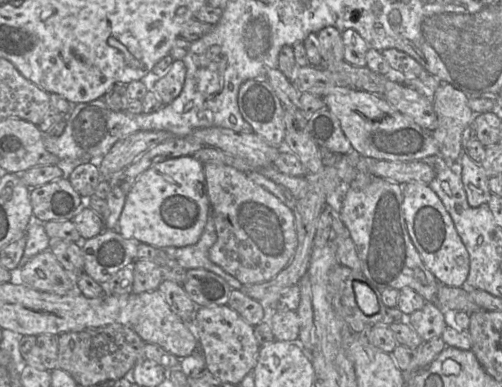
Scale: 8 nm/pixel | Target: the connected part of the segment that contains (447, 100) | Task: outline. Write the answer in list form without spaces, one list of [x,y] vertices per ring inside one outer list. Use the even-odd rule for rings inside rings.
[[[441,82],[434,94],[432,103],[437,115],[437,128],[432,136],[444,160],[457,160],[463,153],[462,132],[475,116],[467,101],[462,91],[447,82]]]

